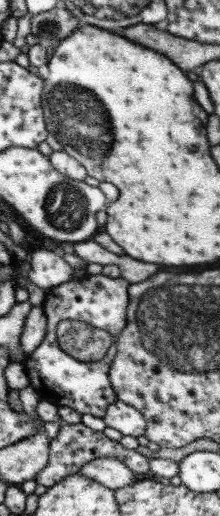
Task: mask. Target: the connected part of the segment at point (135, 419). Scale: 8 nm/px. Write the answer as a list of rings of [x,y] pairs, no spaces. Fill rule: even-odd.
[[[119,399],[107,408],[103,418],[107,427],[113,427],[123,435],[139,437],[146,430],[146,419],[141,411]]]

